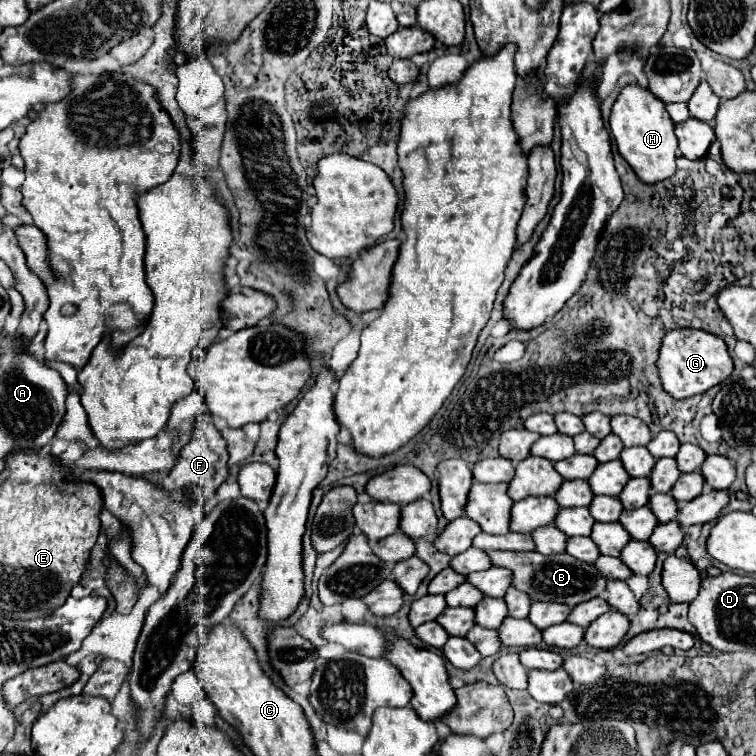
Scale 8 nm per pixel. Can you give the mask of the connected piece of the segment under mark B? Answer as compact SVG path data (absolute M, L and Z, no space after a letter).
M489 550L487 556L491 558L493 566L501 566L513 572L511 584L525 592L531 602L561 602L573 608L583 600L591 600L595 596L603 596L603 588L607 580L595 572L593 564L575 560L567 554L551 554L543 556L539 552L503 552L503 550Z

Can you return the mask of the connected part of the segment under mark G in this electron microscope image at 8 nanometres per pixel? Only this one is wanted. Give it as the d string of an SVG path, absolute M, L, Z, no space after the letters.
M677 328L665 332L659 348L657 368L659 368L663 390L671 398L683 400L683 398L703 394L709 388L727 380L729 374L733 372L733 360L727 352L727 344L719 336L695 328Z

